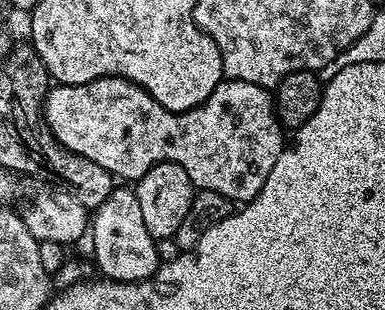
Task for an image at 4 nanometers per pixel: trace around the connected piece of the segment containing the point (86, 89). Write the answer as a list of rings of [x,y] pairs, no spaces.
[[[97,78],[88,84],[72,84],[71,86],[54,84],[46,92],[44,117],[46,119],[46,126],[52,132],[52,136],[65,150],[70,150],[73,154],[84,156],[84,160],[92,160],[96,164],[100,164],[100,168],[104,168],[107,172],[113,174],[115,179],[130,180],[126,178],[131,178],[131,180],[137,180],[144,177],[156,164],[160,164],[161,162],[175,162],[176,164],[180,164],[180,168],[184,168],[184,172],[188,172],[188,176],[192,179],[198,190],[220,192],[220,196],[230,199],[231,203],[234,204],[250,202],[258,195],[260,188],[264,188],[264,180],[268,180],[268,176],[276,164],[276,156],[280,156],[284,145],[284,131],[278,123],[278,113],[274,110],[273,93],[265,86],[248,84],[244,80],[236,80],[235,78],[226,78],[215,88],[212,96],[208,96],[208,100],[204,100],[196,108],[185,110],[179,114],[173,114],[171,110],[164,108],[143,86],[137,86],[135,82],[129,82],[127,78]]]

